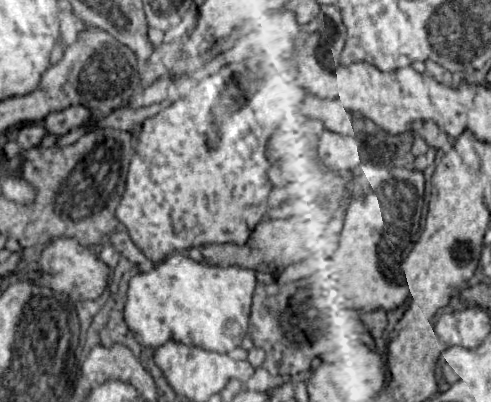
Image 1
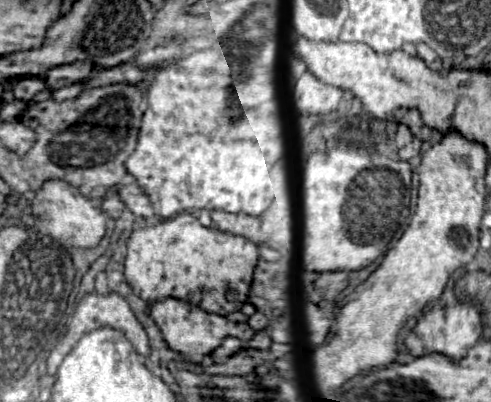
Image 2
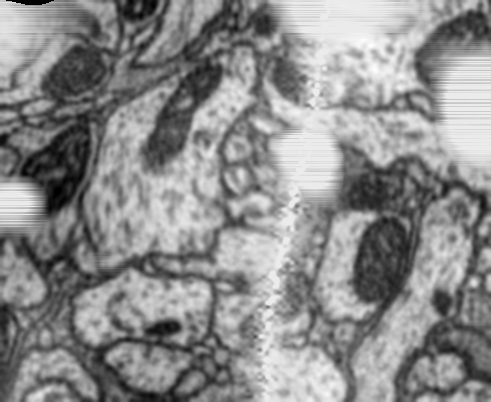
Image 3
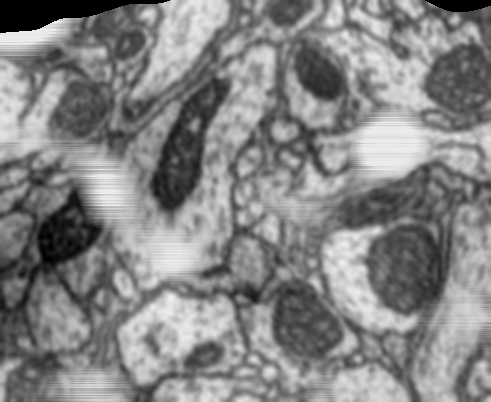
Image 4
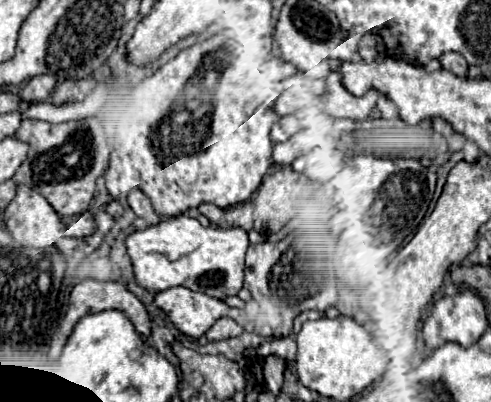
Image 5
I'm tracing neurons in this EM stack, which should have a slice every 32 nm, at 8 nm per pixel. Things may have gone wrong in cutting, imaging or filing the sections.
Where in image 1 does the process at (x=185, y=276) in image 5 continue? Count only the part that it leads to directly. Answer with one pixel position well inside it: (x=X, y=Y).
(x=209, y=306)

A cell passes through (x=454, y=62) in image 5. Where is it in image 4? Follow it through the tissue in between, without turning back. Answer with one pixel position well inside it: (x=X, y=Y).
(x=435, y=119)

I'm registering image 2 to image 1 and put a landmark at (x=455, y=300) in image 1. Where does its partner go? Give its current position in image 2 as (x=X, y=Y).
(x=449, y=293)

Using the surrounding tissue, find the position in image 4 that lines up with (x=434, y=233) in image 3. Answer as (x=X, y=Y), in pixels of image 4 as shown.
(x=467, y=233)

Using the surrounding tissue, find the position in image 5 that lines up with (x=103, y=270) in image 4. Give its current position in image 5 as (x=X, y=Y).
(x=92, y=200)

